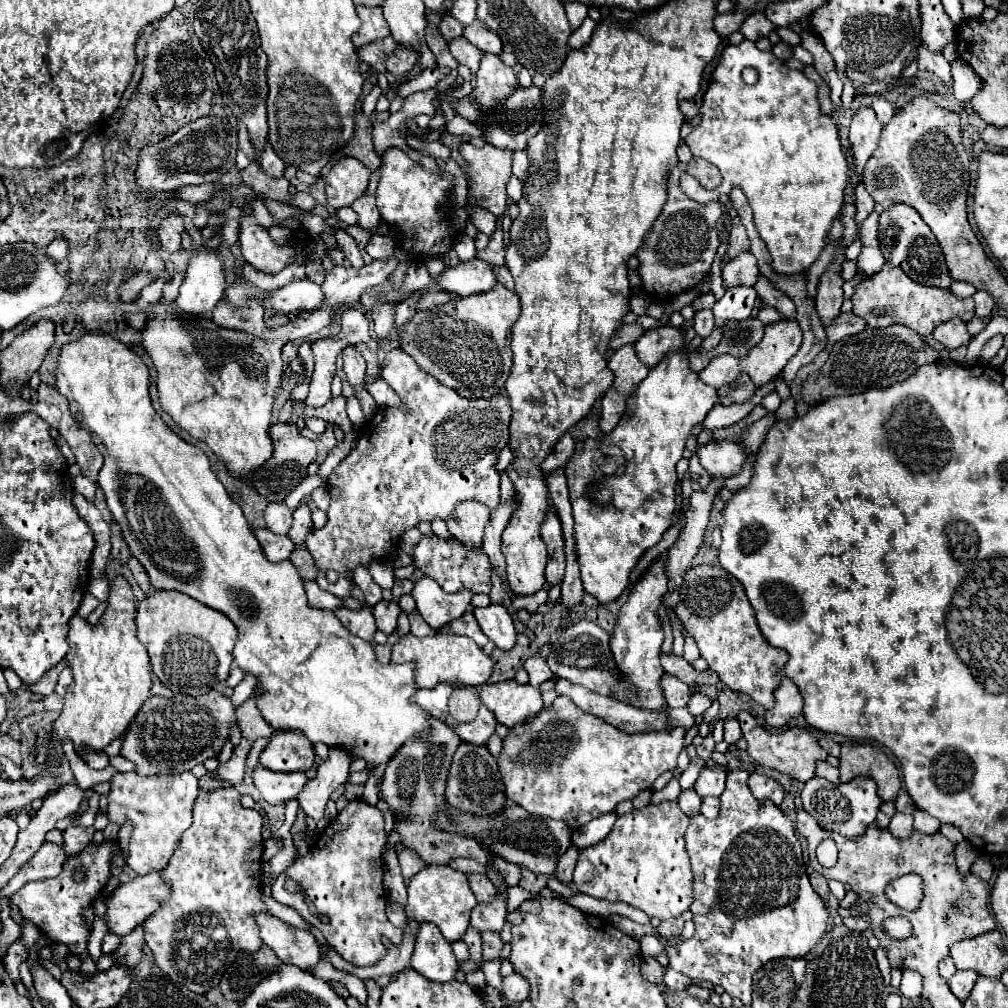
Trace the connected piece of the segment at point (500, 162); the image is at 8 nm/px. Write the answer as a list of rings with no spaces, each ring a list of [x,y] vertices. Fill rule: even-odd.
[[[463,142],[459,146],[459,154],[469,164],[469,192],[467,200],[475,202],[475,206],[481,206],[495,216],[503,216],[507,210],[507,192],[505,186],[511,178],[511,150],[495,150],[495,146],[473,146],[469,142]]]

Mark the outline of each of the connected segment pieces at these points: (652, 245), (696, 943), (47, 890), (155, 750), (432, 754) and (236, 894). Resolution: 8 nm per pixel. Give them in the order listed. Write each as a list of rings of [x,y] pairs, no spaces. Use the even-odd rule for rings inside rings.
[[[692,157],[691,162],[677,164],[671,170],[669,180],[667,180],[667,202],[645,238],[647,250],[635,252],[635,256],[639,258],[637,274],[641,278],[641,284],[643,284],[645,292],[655,298],[671,298],[685,290],[695,288],[709,274],[717,248],[719,248],[719,236],[717,236],[715,224],[717,224],[719,216],[723,214],[723,206],[719,202],[697,204],[697,202],[689,200],[679,190],[681,172],[689,172],[706,189],[714,189],[722,181],[718,169],[699,157]]]
[[[731,770],[729,776],[727,776],[727,786],[725,786],[725,790],[721,794],[721,812],[719,812],[719,816],[715,820],[707,820],[705,816],[693,816],[689,820],[685,840],[687,840],[687,852],[689,852],[691,866],[693,866],[693,894],[695,894],[695,900],[691,904],[691,912],[693,912],[693,922],[697,926],[693,938],[689,938],[689,940],[681,942],[679,946],[669,949],[663,949],[660,941],[652,935],[645,935],[639,941],[643,957],[648,956],[648,954],[665,952],[669,956],[669,968],[673,968],[673,970],[677,970],[677,972],[681,972],[681,974],[685,974],[685,976],[689,976],[693,980],[711,982],[713,986],[721,986],[731,998],[741,998],[743,1004],[751,1004],[751,976],[753,976],[753,972],[757,972],[763,964],[767,964],[773,958],[803,958],[821,940],[821,936],[827,930],[827,910],[825,910],[823,898],[809,884],[809,876],[805,872],[805,862],[803,862],[803,856],[801,856],[801,844],[799,844],[799,838],[795,834],[793,822],[773,802],[757,800],[749,790],[747,780],[749,780],[747,770]]]
[[[103,842],[103,846],[97,850],[93,850],[93,844],[89,844],[79,856],[69,858],[63,864],[63,872],[57,878],[29,882],[13,896],[13,902],[15,902],[15,906],[19,906],[23,918],[31,920],[53,942],[63,942],[73,954],[79,954],[81,958],[87,958],[87,938],[89,938],[81,912],[91,904],[91,900],[107,884],[109,868],[111,868],[111,852],[113,852],[111,842]],[[77,866],[85,868],[83,880],[73,878]]]
[[[215,690],[201,698],[185,694],[173,698],[149,696],[123,736],[121,756],[135,764],[139,776],[181,774],[221,752],[221,746],[229,740],[231,722],[235,722],[235,708],[229,698]]]
[[[429,718],[429,724],[431,732],[427,736],[413,736],[389,760],[381,784],[383,798],[393,812],[403,816],[399,824],[399,836],[403,838],[405,846],[413,848],[427,864],[445,864],[453,858],[473,858],[485,866],[489,862],[489,854],[477,842],[471,842],[471,838],[441,832],[433,824],[433,814],[439,810],[439,806],[445,804],[445,778],[461,738],[455,730],[451,730],[451,726],[437,718]]]
[[[219,788],[213,792],[199,790],[193,806],[193,824],[179,840],[167,870],[161,872],[163,880],[171,886],[171,896],[165,898],[145,922],[145,944],[151,948],[155,964],[175,982],[181,982],[187,990],[195,994],[205,994],[219,986],[223,970],[237,958],[239,952],[259,950],[261,938],[255,926],[253,914],[267,912],[261,900],[261,854],[263,838],[261,826],[263,818],[253,808],[243,808],[239,804],[241,794],[235,788]]]

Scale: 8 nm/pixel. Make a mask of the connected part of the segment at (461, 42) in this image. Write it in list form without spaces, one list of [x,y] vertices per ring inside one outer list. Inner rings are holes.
[[[463,36],[453,38],[453,40],[449,42],[449,52],[451,52],[451,56],[453,56],[459,64],[467,64],[473,74],[477,72],[477,66],[479,66],[479,60],[481,60],[483,52],[481,52],[479,48],[475,48],[471,42],[467,42]]]

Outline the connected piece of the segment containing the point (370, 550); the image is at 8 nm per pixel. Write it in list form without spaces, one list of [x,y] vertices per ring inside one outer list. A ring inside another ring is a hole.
[[[401,348],[385,356],[381,378],[409,406],[409,412],[399,408],[375,412],[367,430],[359,432],[357,446],[327,480],[331,494],[327,524],[305,540],[319,568],[317,584],[339,598],[349,596],[347,572],[361,564],[369,566],[371,558],[391,556],[401,534],[421,520],[447,520],[455,504],[469,498],[489,508],[501,500],[495,462],[501,448],[509,444],[509,398],[505,394],[495,394],[489,400],[461,398],[421,370]],[[327,570],[339,574],[335,584],[327,580]]]

